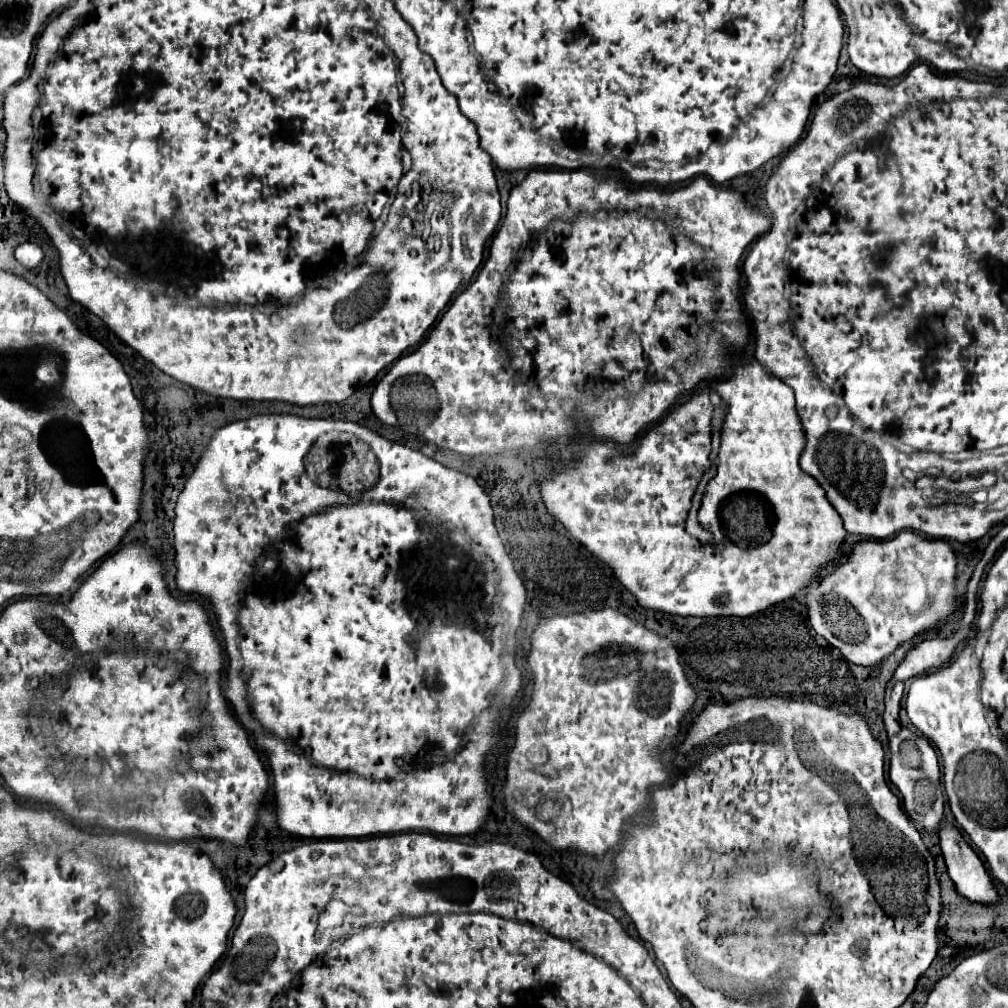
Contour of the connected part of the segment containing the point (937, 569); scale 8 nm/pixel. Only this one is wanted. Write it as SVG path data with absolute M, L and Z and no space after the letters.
M904 530L890 540L862 540L832 572L810 586L806 608L812 628L838 648L844 660L858 666L874 666L894 654L898 646L910 642L916 634L932 630L938 622L948 622L956 610L956 554L948 540L926 538L918 532Z

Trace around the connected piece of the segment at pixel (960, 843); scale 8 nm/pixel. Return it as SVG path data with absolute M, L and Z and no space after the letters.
M942 822L940 848L948 866L948 874L956 884L956 890L964 898L984 906L996 906L1002 900L978 854L964 842L962 834L948 822Z

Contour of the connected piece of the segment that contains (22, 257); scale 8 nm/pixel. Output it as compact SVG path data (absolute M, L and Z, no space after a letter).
M26 242L16 248L16 260L26 268L36 268L42 262L42 258L44 258L44 252L38 244Z

